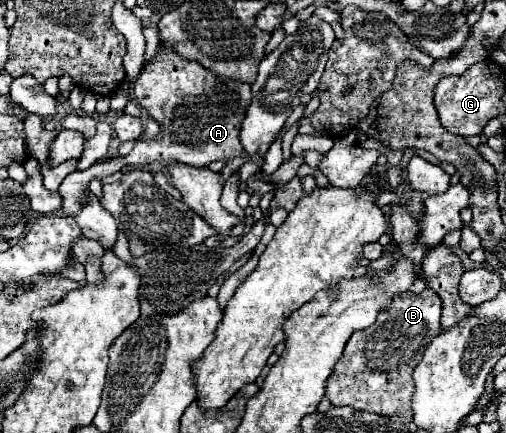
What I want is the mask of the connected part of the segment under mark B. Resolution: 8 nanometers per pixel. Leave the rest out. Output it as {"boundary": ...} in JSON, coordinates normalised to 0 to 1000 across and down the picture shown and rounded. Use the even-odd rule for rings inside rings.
{"boundary":[[[840,667],[828,681],[800,677],[777,691],[777,700],[753,718],[737,755],[702,764],[686,788],[682,811],[642,889],[650,926],[658,935],[690,935],[709,949],[765,963],[812,949],[812,857],[832,834],[832,820],[856,778],[868,774],[868,732],[872,691],[852,667]]]}

